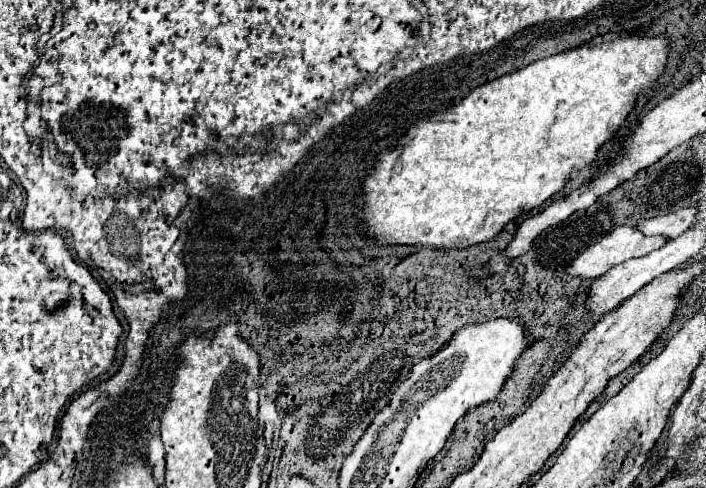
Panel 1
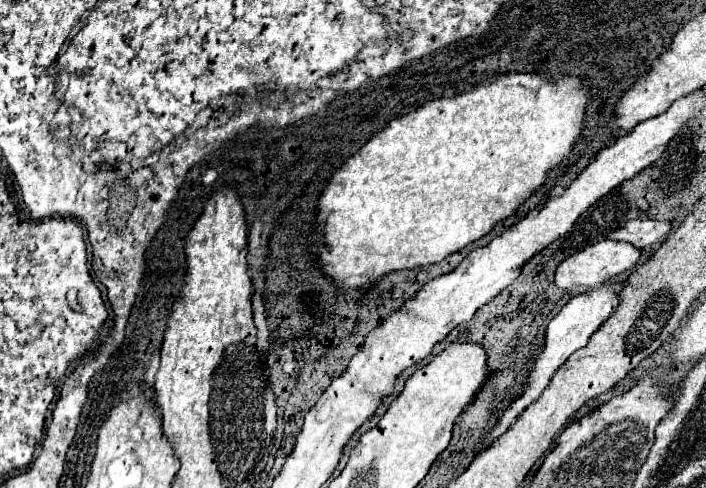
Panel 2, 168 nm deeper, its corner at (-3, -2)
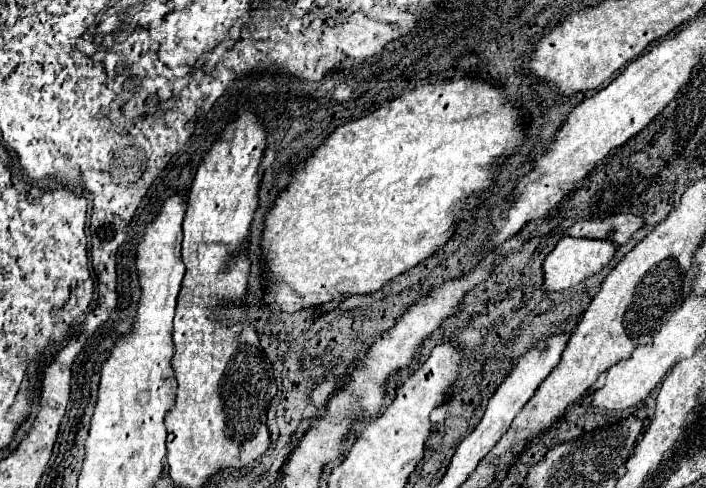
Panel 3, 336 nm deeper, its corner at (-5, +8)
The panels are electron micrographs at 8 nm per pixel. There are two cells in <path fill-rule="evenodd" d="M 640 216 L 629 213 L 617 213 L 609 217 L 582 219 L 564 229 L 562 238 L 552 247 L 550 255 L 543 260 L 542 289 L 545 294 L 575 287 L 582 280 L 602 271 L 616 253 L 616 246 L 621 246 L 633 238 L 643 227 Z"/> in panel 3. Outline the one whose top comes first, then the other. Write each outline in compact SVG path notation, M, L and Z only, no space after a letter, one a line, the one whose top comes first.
M617 213L609 217L582 219L564 229L562 237L587 238L592 240L610 240L621 246L633 238L643 227L640 216L629 213Z
M562 237L552 247L550 255L543 260L542 289L545 294L575 287L582 280L602 271L616 253L616 245L610 240L592 240L587 238Z

